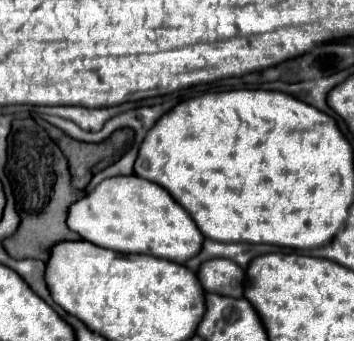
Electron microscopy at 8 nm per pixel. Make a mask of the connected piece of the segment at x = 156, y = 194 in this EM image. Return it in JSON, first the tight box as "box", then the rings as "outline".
{"box":[66,175,204,263],"outline":[[[136,175],[110,177],[98,183],[88,195],[70,205],[66,225],[98,247],[118,253],[146,253],[174,263],[186,263],[200,251],[204,241],[192,217],[166,189]]]}

